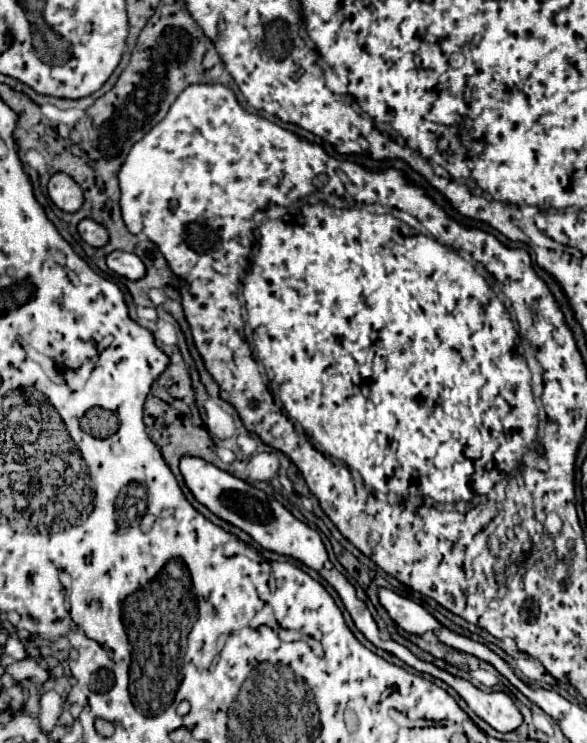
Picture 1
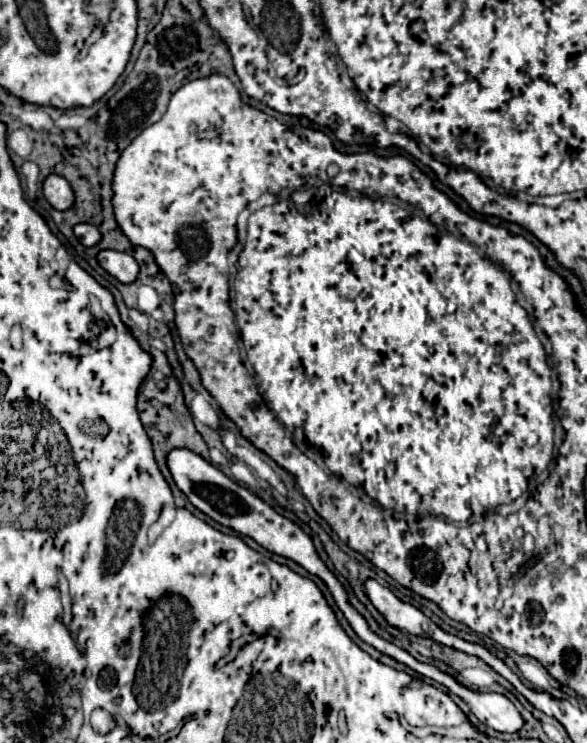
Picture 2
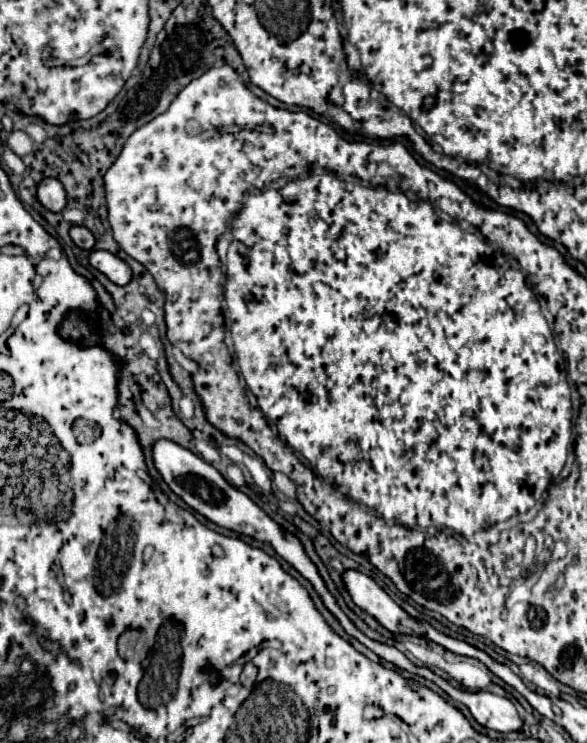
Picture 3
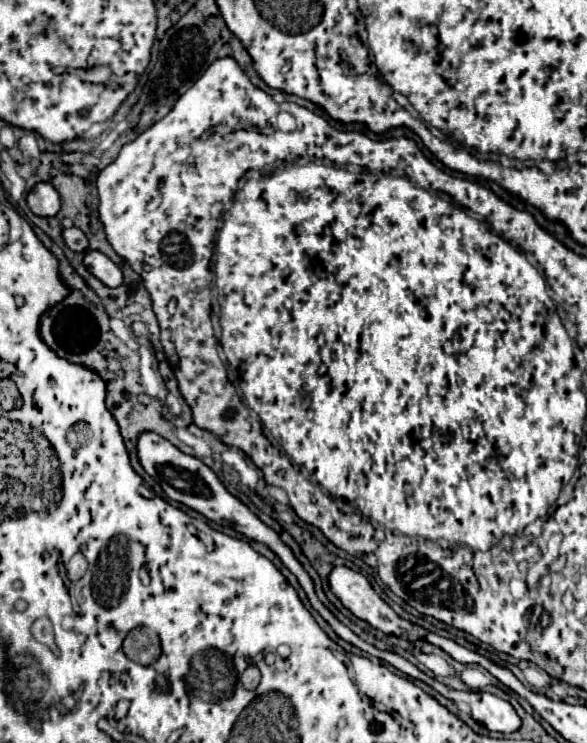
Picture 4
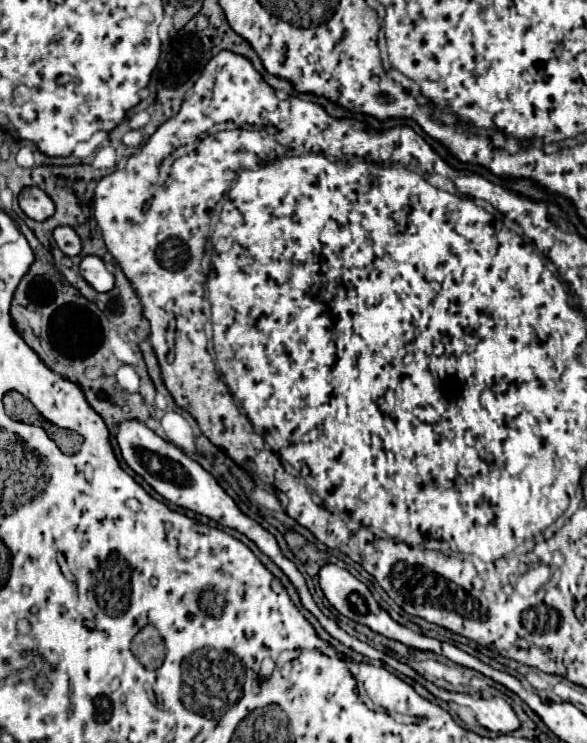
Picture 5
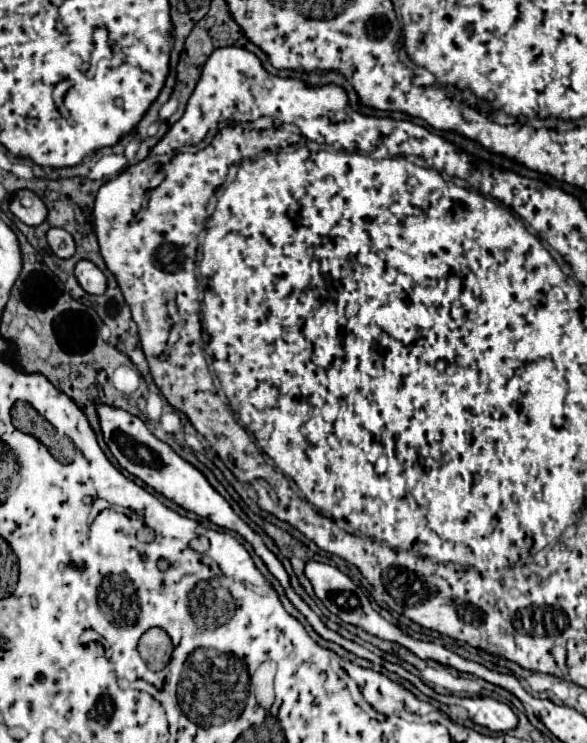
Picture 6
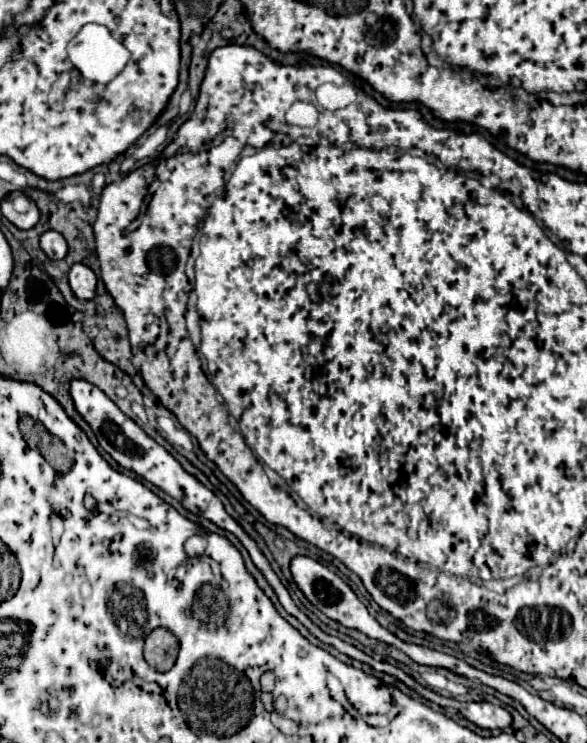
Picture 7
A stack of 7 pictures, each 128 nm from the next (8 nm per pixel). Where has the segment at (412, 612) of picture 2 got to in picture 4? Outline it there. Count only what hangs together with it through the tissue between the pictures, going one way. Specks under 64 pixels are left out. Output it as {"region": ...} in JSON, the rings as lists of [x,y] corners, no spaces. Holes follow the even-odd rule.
{"region":[[[336,566],[330,576],[328,576],[328,582],[330,582],[330,590],[334,592],[334,596],[360,620],[368,622],[372,628],[376,630],[382,630],[384,634],[394,634],[394,636],[400,636],[400,638],[406,638],[410,642],[416,642],[416,640],[424,640],[426,638],[426,630],[422,626],[414,626],[406,620],[402,620],[400,616],[396,616],[396,612],[372,590],[370,582],[360,574],[360,572],[354,572],[346,566]]]}

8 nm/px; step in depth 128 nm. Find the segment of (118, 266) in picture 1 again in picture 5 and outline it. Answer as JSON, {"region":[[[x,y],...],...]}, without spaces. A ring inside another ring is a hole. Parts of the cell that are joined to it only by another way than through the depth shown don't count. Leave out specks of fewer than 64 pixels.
{"region":[[[86,256],[80,262],[80,274],[98,292],[108,292],[114,286],[114,276],[106,270],[98,256]]]}

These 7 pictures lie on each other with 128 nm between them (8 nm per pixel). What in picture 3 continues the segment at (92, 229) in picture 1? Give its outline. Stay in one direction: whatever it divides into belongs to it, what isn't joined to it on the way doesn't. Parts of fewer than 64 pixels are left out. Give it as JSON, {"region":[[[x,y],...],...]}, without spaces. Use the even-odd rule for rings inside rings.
{"region":[[[72,226],[70,238],[80,250],[92,250],[94,248],[94,236],[86,226]]]}

